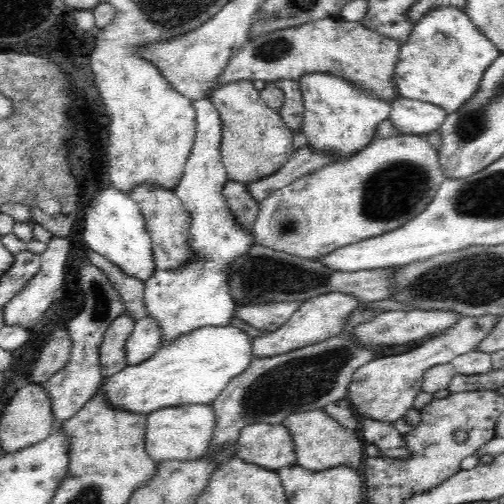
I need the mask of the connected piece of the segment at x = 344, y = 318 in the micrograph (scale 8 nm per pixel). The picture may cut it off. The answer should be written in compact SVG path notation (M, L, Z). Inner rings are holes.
M338 291L319 294L298 308L297 312L274 332L268 332L261 337L252 338L252 356L269 357L276 356L335 337L343 332L343 326L348 322L348 316L358 307L359 298L354 295L344 294Z

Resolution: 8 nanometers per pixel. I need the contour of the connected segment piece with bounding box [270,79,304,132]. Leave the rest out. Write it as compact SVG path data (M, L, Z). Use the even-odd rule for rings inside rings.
M280 79L274 83L285 94L285 101L279 113L286 125L294 131L300 131L303 125L303 94L299 81L292 79Z

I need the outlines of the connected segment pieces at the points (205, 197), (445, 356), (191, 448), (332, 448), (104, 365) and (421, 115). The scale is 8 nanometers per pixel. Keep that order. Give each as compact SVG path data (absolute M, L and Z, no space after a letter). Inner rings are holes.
M208 96L193 101L193 105L197 116L196 134L175 193L186 205L192 219L189 231L194 258L176 270L156 269L144 290L148 313L162 329L162 345L201 326L231 324L236 305L230 295L230 266L255 244L253 235L236 221L236 215L232 214L223 195L227 170L221 161L223 124L220 113Z
M492 314L480 317L464 316L456 325L446 329L443 335L436 335L411 351L383 356L358 367L346 396L357 418L366 417L374 421L393 423L402 418L414 406L414 400L421 392L421 385L429 368L450 363L457 356L476 349L494 330L499 318Z
M211 403L180 405L147 414L145 449L152 460L191 461L206 454L214 436L215 416Z
M324 409L289 414L282 423L292 435L297 463L304 469L319 471L342 465L356 470L362 464L365 454L361 434L343 427L338 419L330 417Z
M125 311L108 326L99 354L101 372L104 378L108 379L128 366L125 344L136 322L137 320L130 314L126 314Z
M398 97L391 102L388 119L405 134L422 136L441 128L446 111L442 107L421 100Z

